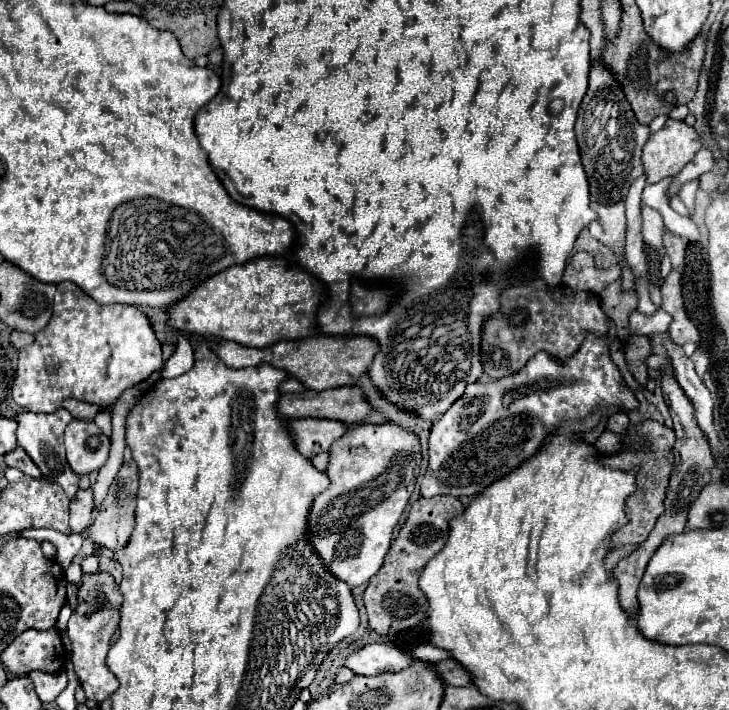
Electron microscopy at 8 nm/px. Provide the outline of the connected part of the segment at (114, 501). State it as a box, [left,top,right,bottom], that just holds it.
[88,460,138,550]

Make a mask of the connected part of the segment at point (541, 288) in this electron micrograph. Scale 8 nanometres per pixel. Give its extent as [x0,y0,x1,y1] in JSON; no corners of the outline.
[482,278,608,378]

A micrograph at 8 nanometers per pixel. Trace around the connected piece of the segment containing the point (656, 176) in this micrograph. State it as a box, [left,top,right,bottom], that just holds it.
[642,120,702,184]

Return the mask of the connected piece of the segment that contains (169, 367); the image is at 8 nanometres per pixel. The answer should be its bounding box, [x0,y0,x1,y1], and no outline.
[145,332,194,384]

